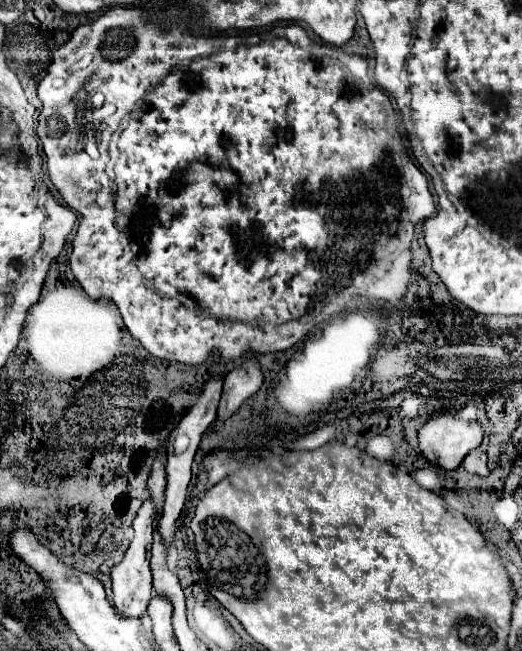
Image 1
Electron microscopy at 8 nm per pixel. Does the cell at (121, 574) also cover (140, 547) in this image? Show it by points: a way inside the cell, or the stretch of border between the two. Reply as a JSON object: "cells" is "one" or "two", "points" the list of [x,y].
{"cells":"one","points":[[132,562]]}

